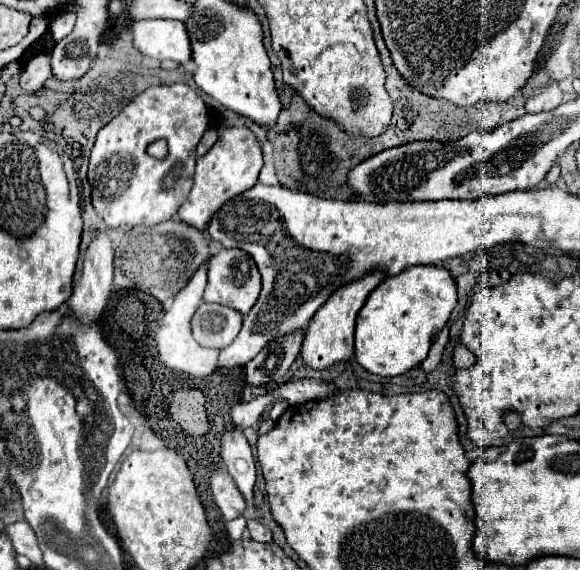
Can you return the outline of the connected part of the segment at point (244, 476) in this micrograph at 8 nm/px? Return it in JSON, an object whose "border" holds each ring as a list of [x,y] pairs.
{"border":[[[240,428],[226,432],[222,436],[222,460],[228,466],[228,474],[234,478],[244,500],[250,506],[258,508],[258,504],[254,500],[254,484],[256,484],[254,456],[252,456],[252,448]]]}

